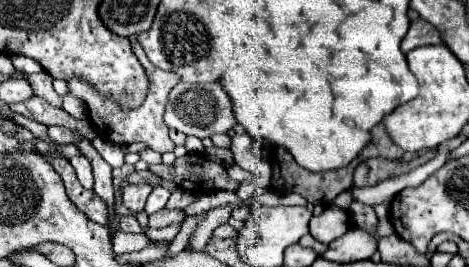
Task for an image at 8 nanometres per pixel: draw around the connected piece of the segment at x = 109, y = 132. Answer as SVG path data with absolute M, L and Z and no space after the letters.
M132 38L132 50L134 54L138 56L140 64L144 66L146 74L148 74L148 82L150 82L150 88L148 88L148 94L146 94L146 100L138 106L138 108L132 108L132 110L124 110L116 100L110 100L108 96L102 96L96 88L90 88L90 84L86 84L86 80L78 80L76 76L68 80L68 86L70 86L70 94L74 94L76 98L84 100L86 106L88 106L88 114L90 114L90 120L92 124L96 126L98 130L98 136L104 136L120 146L128 146L128 144L134 144L134 142L142 142L146 144L148 148L164 154L164 152L172 152L174 150L174 142L170 140L168 136L168 126L164 124L164 108L166 108L166 100L168 100L168 94L170 90L180 82L178 74L174 72L166 72L166 70L160 70L156 68L144 54L140 42L136 38Z

